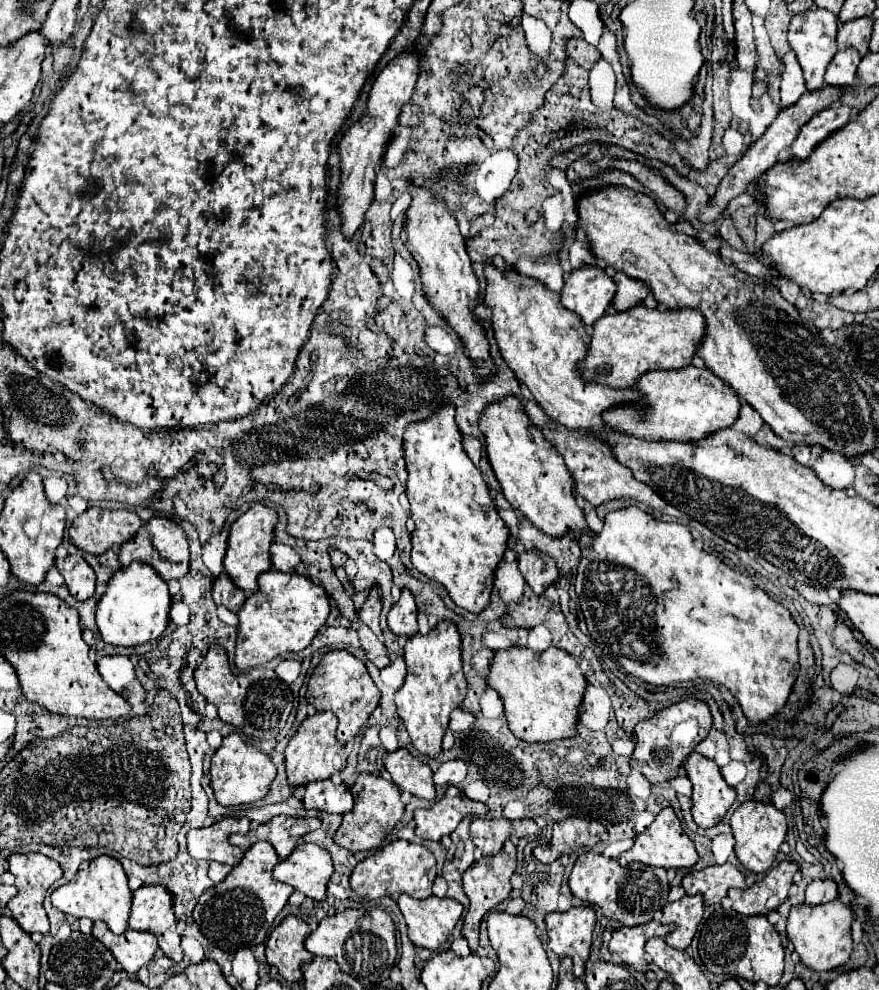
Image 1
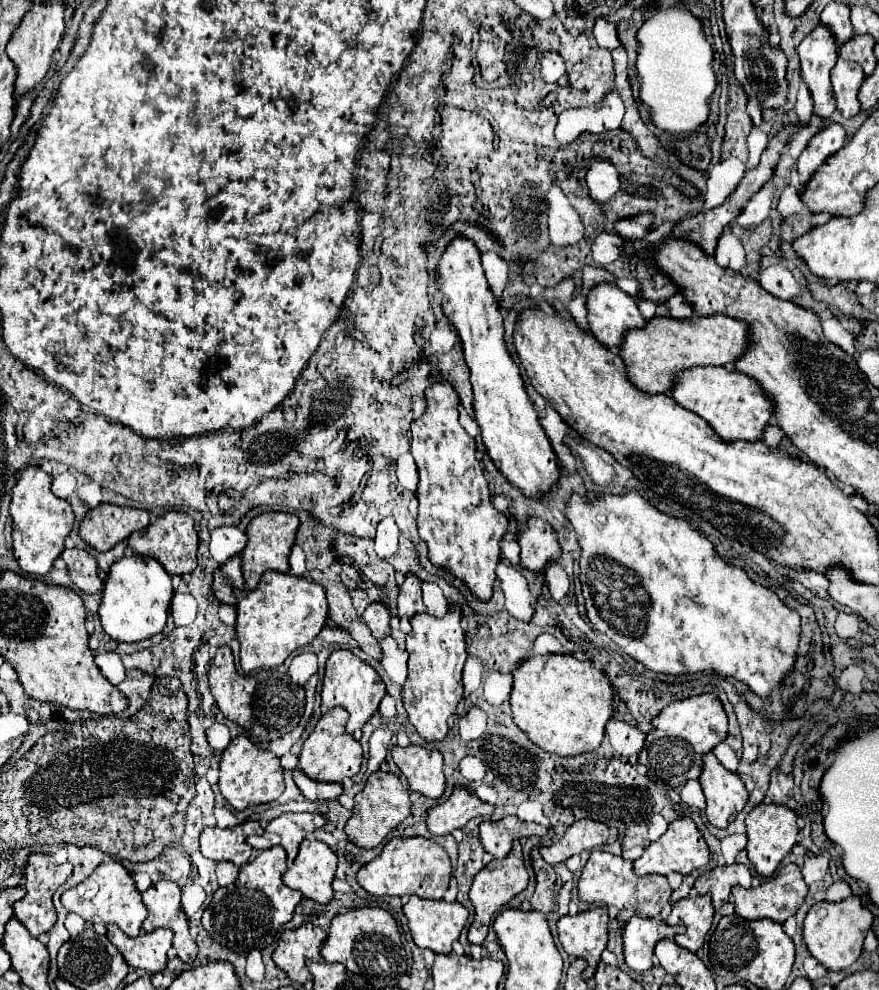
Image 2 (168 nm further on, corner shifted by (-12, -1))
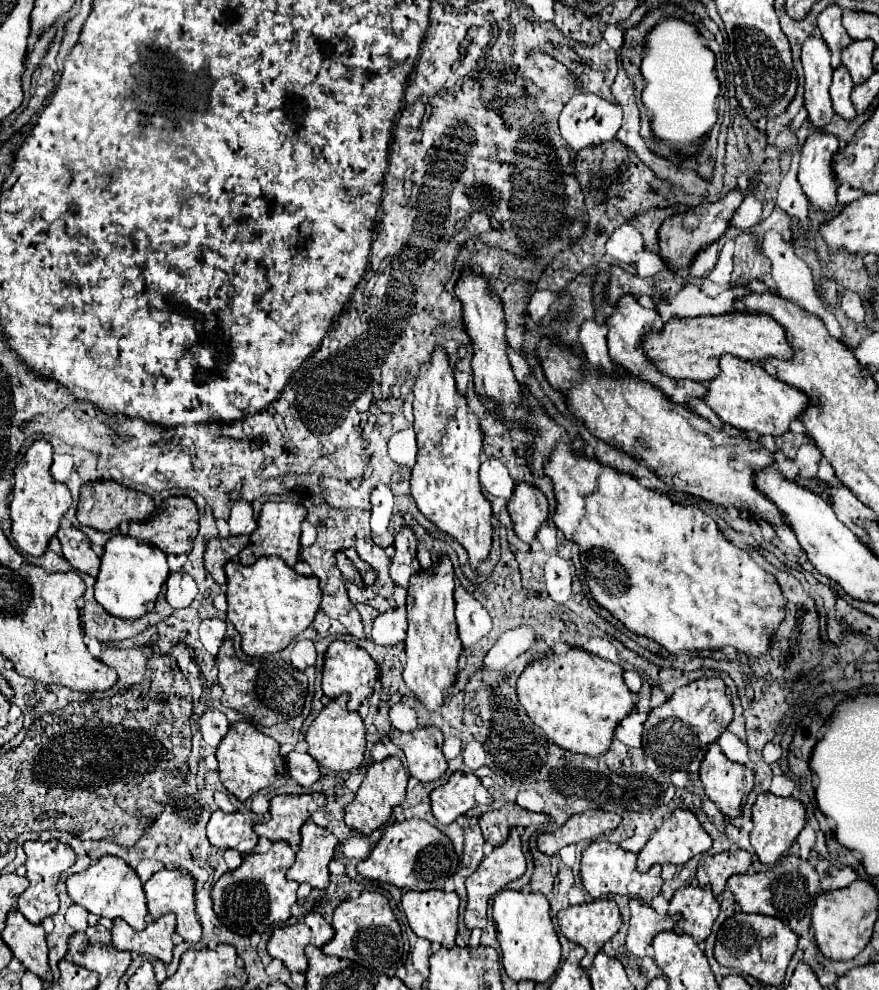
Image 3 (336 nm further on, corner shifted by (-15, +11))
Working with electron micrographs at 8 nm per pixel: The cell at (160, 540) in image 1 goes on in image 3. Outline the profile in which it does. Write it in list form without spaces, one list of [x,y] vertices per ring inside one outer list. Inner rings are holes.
[[[170,496],[162,502],[162,506],[146,520],[130,522],[130,536],[142,542],[150,542],[158,546],[166,554],[188,554],[192,550],[194,538],[198,532],[198,510],[192,498],[188,496]]]

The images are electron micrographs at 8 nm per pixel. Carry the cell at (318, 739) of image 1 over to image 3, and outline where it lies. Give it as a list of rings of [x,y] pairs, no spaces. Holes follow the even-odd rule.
[[[338,696],[330,700],[326,708],[316,716],[316,720],[310,724],[306,730],[306,744],[308,744],[308,754],[324,768],[336,770],[336,772],[350,772],[358,768],[364,760],[366,752],[366,732],[364,732],[364,722],[358,712],[348,712],[346,708],[348,696]]]

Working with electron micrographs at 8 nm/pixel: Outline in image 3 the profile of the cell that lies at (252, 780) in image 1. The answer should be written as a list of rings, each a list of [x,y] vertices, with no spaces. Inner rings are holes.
[[[244,720],[228,728],[226,736],[216,748],[216,758],[218,758],[220,782],[228,788],[228,792],[232,792],[242,802],[246,802],[258,790],[272,786],[276,778],[286,770],[284,758],[280,756],[280,744],[274,738],[258,732],[250,722]]]

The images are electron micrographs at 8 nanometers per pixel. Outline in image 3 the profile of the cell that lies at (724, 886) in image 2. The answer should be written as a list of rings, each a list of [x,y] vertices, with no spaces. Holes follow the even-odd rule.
[[[728,850],[714,856],[702,856],[698,862],[698,884],[710,886],[714,896],[720,896],[726,888],[726,880],[732,874],[744,874],[752,862],[750,852],[746,850]]]

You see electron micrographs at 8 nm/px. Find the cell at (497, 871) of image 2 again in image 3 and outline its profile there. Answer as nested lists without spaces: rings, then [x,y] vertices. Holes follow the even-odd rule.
[[[516,828],[510,830],[508,840],[502,846],[496,846],[476,868],[476,872],[466,880],[466,892],[468,892],[468,906],[464,912],[464,924],[468,930],[472,928],[484,928],[486,926],[486,906],[488,906],[488,898],[494,896],[496,892],[500,892],[508,882],[520,878],[526,872],[526,858],[522,854],[520,848],[520,836],[516,832]]]

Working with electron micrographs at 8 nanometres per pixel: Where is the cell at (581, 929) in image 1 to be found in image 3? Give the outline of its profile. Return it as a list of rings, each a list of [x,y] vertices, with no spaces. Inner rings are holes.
[[[592,900],[558,912],[558,926],[570,942],[586,948],[580,964],[590,970],[594,956],[620,930],[622,916],[614,900]]]

